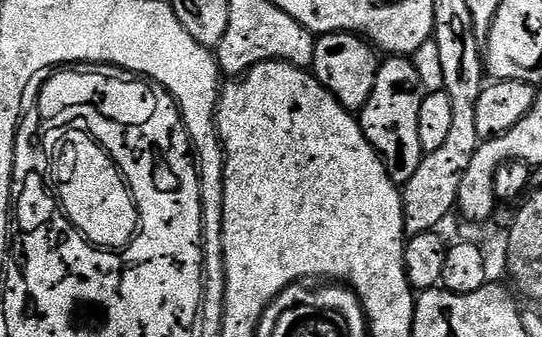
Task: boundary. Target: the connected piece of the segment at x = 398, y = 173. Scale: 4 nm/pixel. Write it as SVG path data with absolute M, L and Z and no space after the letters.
M391 55L386 60L379 66L377 79L373 83L373 95L369 95L369 103L365 103L357 120L365 139L369 139L383 160L391 182L402 187L409 183L409 179L413 179L425 156L417 131L425 90L421 79L415 74L414 60L403 55Z

